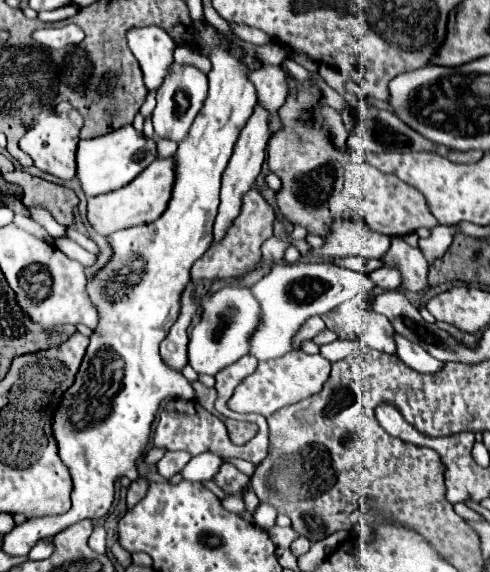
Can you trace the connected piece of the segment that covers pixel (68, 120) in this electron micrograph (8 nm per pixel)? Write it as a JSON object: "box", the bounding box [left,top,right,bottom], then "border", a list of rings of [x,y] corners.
{"box":[19,104,82,180],"border":[[[58,104],[52,112],[45,109],[34,119],[33,125],[20,139],[19,147],[31,156],[34,164],[50,172],[62,180],[76,178],[76,148],[78,148],[78,134],[82,128],[82,116],[70,104]]]}

